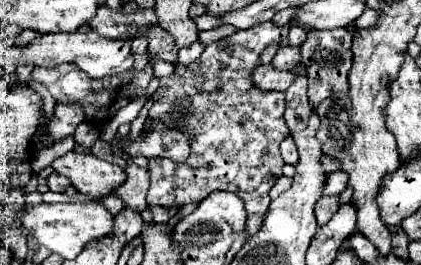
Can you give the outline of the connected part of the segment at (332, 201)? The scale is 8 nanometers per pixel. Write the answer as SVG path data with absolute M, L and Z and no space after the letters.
M331 195L331 197L321 197L315 205L315 217L317 217L317 225L325 225L333 213L337 213L337 209L341 207L339 203L339 195Z

